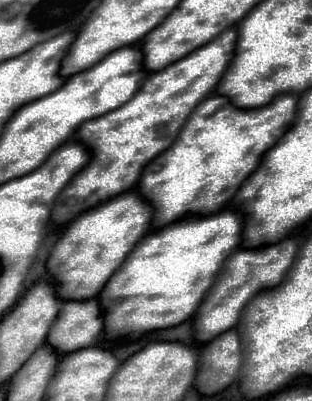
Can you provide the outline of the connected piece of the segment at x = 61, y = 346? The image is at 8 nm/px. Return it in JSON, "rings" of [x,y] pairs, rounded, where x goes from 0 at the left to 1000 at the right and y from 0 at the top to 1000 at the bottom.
{"rings":[[[311,746],[285,751],[208,751],[196,756],[189,786],[163,810],[151,835],[151,855],[176,870],[176,880],[221,885],[228,875],[253,875],[266,865],[292,865],[317,850],[330,820],[330,800],[317,791]]]}

